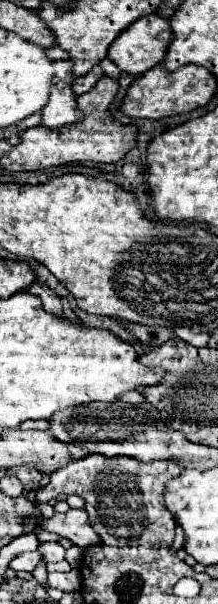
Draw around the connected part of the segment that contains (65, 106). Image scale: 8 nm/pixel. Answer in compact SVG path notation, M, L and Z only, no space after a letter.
M70 60L54 61L54 85L50 91L50 101L42 109L42 123L50 129L82 121L82 111L76 105L76 95L72 89L72 67L73 62Z

